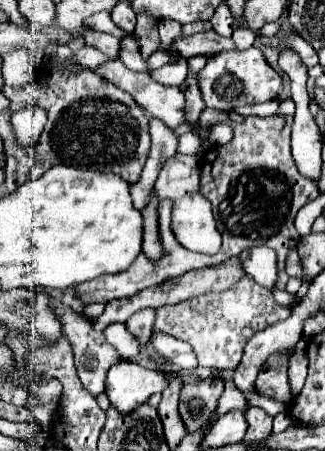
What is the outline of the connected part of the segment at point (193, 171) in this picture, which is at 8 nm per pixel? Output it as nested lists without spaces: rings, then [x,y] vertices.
[[[174,155],[168,159],[154,183],[154,193],[158,199],[172,201],[172,233],[178,237],[182,247],[196,253],[216,253],[220,249],[222,237],[216,229],[216,221],[212,215],[212,205],[206,197],[198,193],[200,183],[200,159],[194,155]]]

